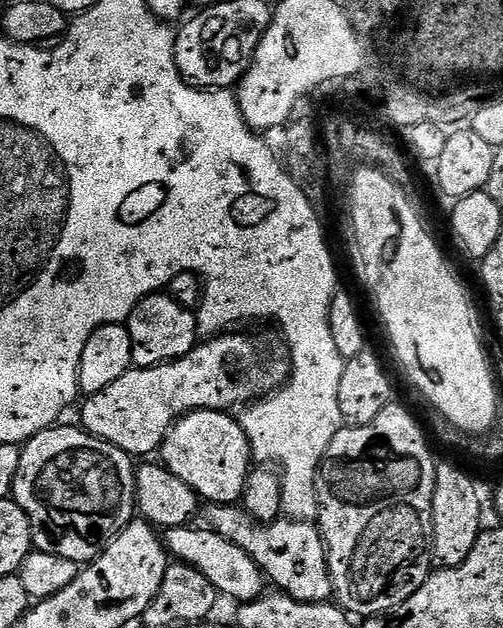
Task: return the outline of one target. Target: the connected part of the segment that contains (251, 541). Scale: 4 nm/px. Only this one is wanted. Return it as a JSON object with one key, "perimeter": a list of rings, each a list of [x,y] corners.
{"perimeter":[[[210,504],[207,507],[205,523],[210,531],[220,534],[220,538],[228,538],[244,554],[248,554],[262,568],[269,583],[274,584],[279,593],[291,596],[300,604],[325,604],[334,596],[334,583],[330,577],[330,567],[326,565],[326,543],[322,541],[322,534],[313,523],[302,518],[279,518],[272,524],[261,524],[246,513],[246,509],[232,504]]]}

